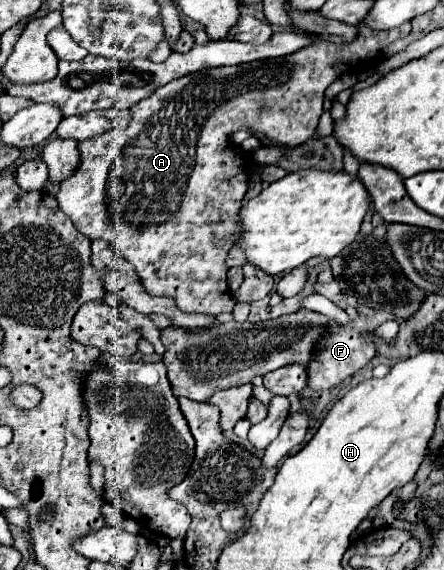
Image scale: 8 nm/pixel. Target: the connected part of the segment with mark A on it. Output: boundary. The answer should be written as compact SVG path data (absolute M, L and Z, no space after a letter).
M360 22L352 42L332 44L308 34L312 42L284 58L220 66L182 76L138 102L132 108L134 118L126 130L108 130L98 138L78 142L80 166L60 184L58 206L84 236L90 240L108 240L122 258L130 260L152 296L170 296L184 312L214 316L232 312L236 302L226 284L226 256L240 234L240 202L250 186L250 158L246 152L236 152L234 142L230 142L232 134L248 130L268 138L272 136L280 144L304 144L318 126L324 90L338 76L366 66L390 42L408 32L410 22L392 30L374 30L366 22Z

